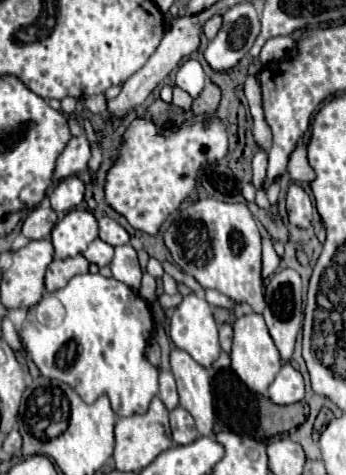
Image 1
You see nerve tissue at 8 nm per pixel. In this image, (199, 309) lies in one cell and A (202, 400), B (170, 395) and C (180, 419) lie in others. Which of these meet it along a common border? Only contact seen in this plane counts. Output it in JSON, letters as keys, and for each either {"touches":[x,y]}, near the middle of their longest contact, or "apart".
{"A":{"touches":[193,358]},"B":"apart","C":"apart"}

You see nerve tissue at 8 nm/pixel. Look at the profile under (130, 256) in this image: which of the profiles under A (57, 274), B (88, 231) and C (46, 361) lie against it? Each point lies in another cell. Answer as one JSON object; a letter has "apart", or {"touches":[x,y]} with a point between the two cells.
{"A":"apart","B":"apart","C":{"touches":[124,284]}}

